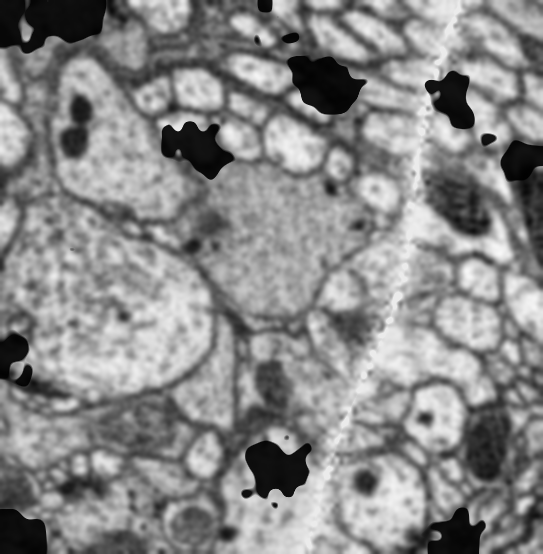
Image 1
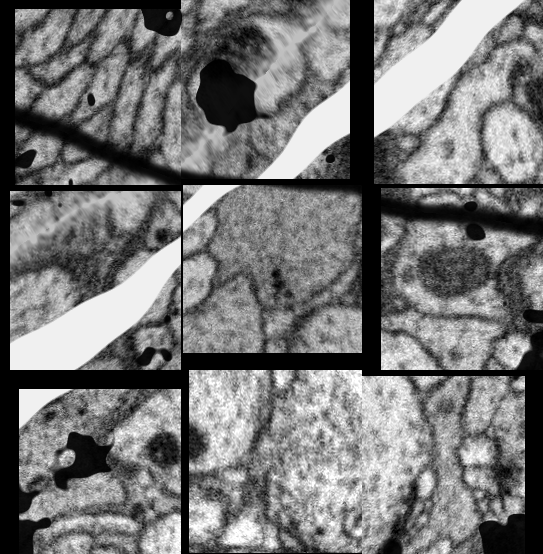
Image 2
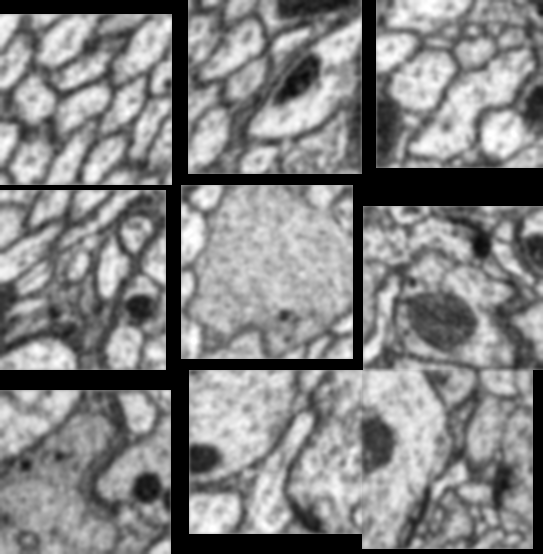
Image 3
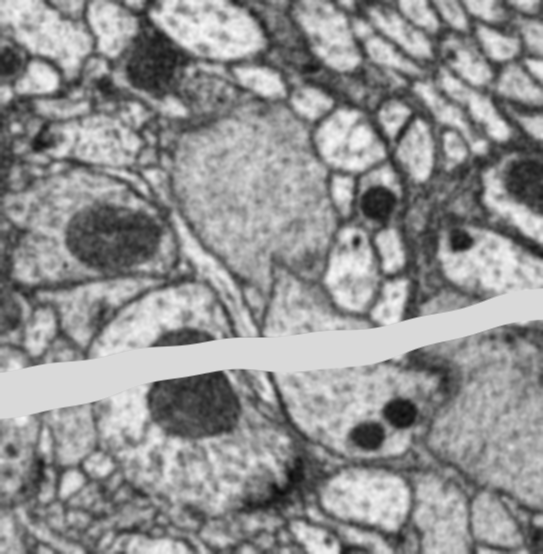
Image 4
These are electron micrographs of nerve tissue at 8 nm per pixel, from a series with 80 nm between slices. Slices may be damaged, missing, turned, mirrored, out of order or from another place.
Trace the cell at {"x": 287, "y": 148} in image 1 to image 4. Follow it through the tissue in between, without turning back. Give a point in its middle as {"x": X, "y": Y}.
{"x": 343, "y": 137}

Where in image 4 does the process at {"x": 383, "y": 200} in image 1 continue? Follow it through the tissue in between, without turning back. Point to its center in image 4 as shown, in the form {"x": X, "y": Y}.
{"x": 253, "y": 76}

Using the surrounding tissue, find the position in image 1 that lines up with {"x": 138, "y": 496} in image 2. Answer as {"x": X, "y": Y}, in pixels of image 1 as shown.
{"x": 40, "y": 97}

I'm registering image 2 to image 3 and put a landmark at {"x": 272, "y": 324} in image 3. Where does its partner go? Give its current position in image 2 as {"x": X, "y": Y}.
{"x": 273, "y": 274}

